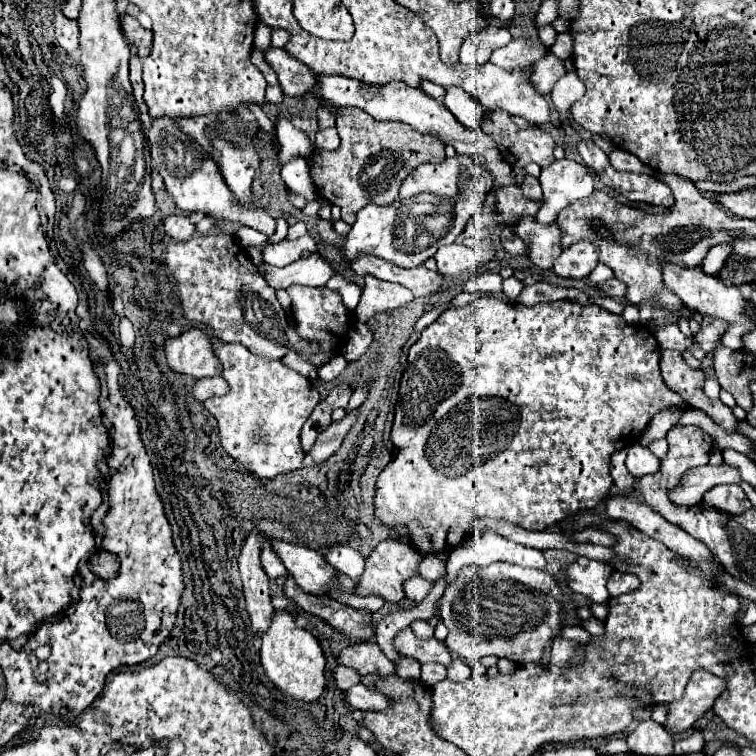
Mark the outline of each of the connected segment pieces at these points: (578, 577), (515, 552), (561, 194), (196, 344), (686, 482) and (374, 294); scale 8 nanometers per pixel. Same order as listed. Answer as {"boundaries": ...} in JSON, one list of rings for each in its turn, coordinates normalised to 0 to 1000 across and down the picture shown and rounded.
{"boundaries":[[[[766,737],[761,745],[745,753],[753,776],[763,784],[771,784],[776,792],[784,798],[800,798],[806,795],[806,782],[803,782],[803,766],[811,758],[811,750],[806,745],[784,742],[776,737]]],[[[644,702],[639,708],[628,708],[620,721],[612,721],[610,726],[602,726],[591,739],[591,774],[597,774],[615,747],[647,747],[655,742],[673,742],[689,750],[708,750],[721,753],[724,739],[718,729],[694,724],[687,718],[679,718],[652,702]]],[[[758,210],[731,213],[716,226],[716,247],[718,247],[718,274],[708,284],[710,295],[729,298],[731,287],[755,266],[779,261],[784,255],[784,234],[771,216]]],[[[255,433],[237,446],[221,448],[218,470],[229,491],[253,496],[258,501],[284,499],[295,491],[292,478],[287,478],[287,470],[282,464],[279,443],[266,433]]],[[[933,615],[919,618],[896,642],[896,647],[888,652],[888,663],[896,668],[919,668],[930,660],[935,647],[943,647],[946,642],[964,642],[964,639],[980,639],[978,620],[967,615]]],[[[483,364],[483,380],[480,380],[478,398],[470,409],[470,419],[472,425],[485,427],[491,419],[533,406],[541,398],[546,398],[546,388],[533,377],[504,372],[493,364]]]]}

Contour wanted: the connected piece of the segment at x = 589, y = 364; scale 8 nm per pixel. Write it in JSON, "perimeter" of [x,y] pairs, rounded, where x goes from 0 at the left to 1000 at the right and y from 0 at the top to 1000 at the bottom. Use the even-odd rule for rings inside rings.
{"perimeter":[[[634,393],[615,406],[591,409],[581,417],[575,427],[557,438],[552,454],[541,462],[541,480],[533,491],[530,509],[528,509],[528,528],[522,536],[522,557],[517,567],[517,586],[525,594],[522,607],[504,623],[499,634],[499,652],[496,652],[496,681],[507,694],[515,697],[536,697],[541,721],[557,731],[597,731],[602,724],[610,721],[615,710],[623,708],[626,689],[631,684],[663,687],[679,694],[689,694],[697,702],[721,702],[731,697],[737,689],[771,676],[787,673],[811,644],[811,634],[806,628],[806,607],[813,597],[829,594],[843,586],[864,554],[864,549],[880,538],[901,536],[903,528],[890,520],[874,501],[872,493],[872,456],[864,446],[861,435],[851,430],[829,430],[821,417],[806,414],[790,403],[766,403],[758,398],[731,398],[731,401],[710,401],[710,403],[692,403],[692,401],[665,401],[652,393]],[[665,538],[684,541],[684,554],[665,554]]]}

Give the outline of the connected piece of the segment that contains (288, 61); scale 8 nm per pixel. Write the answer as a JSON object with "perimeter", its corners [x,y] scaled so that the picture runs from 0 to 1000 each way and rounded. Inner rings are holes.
{"perimeter":[[[356,65],[351,67],[351,78],[364,91],[377,126],[401,128],[419,115],[419,97],[377,65]]]}

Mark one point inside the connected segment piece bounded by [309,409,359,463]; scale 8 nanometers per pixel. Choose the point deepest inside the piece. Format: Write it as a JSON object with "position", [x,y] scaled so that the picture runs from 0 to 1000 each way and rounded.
{"position":[437,582]}

